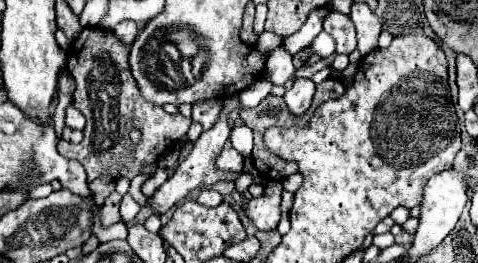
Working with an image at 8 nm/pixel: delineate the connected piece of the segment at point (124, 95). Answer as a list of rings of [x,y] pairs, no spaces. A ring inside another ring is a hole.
[[[85,28],[81,32],[81,36],[71,42],[69,50],[67,50],[67,70],[69,74],[75,78],[75,84],[77,84],[77,90],[73,94],[73,106],[87,118],[87,126],[83,130],[83,142],[79,144],[69,144],[69,142],[59,142],[59,154],[65,156],[65,158],[73,158],[73,160],[79,160],[83,164],[83,168],[87,170],[87,182],[93,182],[95,178],[101,178],[103,174],[109,174],[113,176],[115,180],[125,176],[125,178],[133,178],[137,176],[137,172],[141,172],[143,164],[151,164],[151,162],[157,162],[159,156],[175,146],[179,142],[181,136],[187,134],[189,126],[191,126],[191,120],[181,116],[181,114],[167,114],[161,106],[153,104],[153,102],[147,102],[139,88],[137,88],[137,82],[131,74],[131,68],[129,68],[129,50],[125,48],[125,44],[121,44],[113,34],[109,32],[101,32],[97,28]],[[137,128],[141,130],[141,140],[139,144],[133,144],[129,140],[129,132]]]

